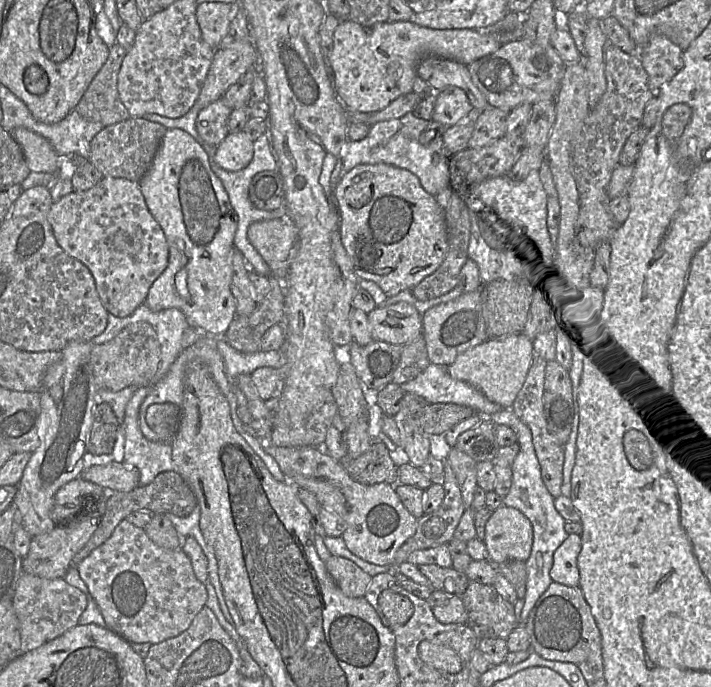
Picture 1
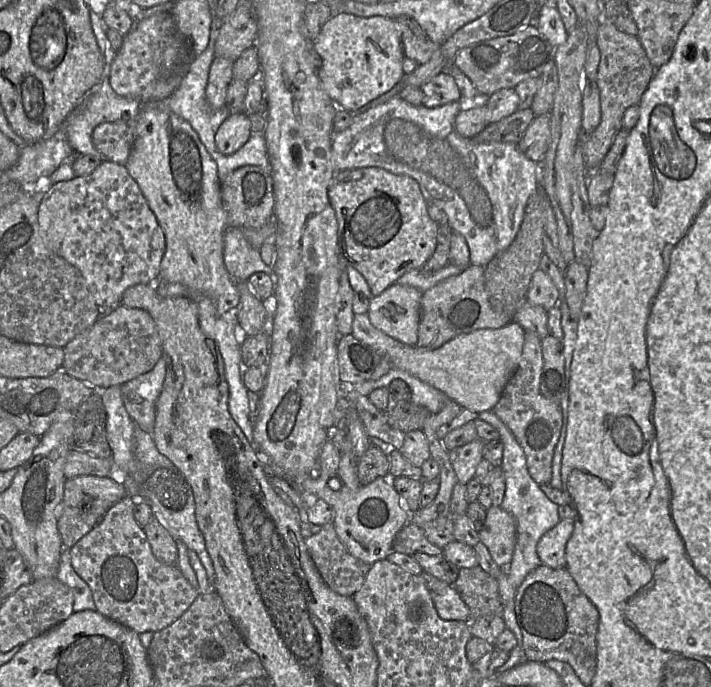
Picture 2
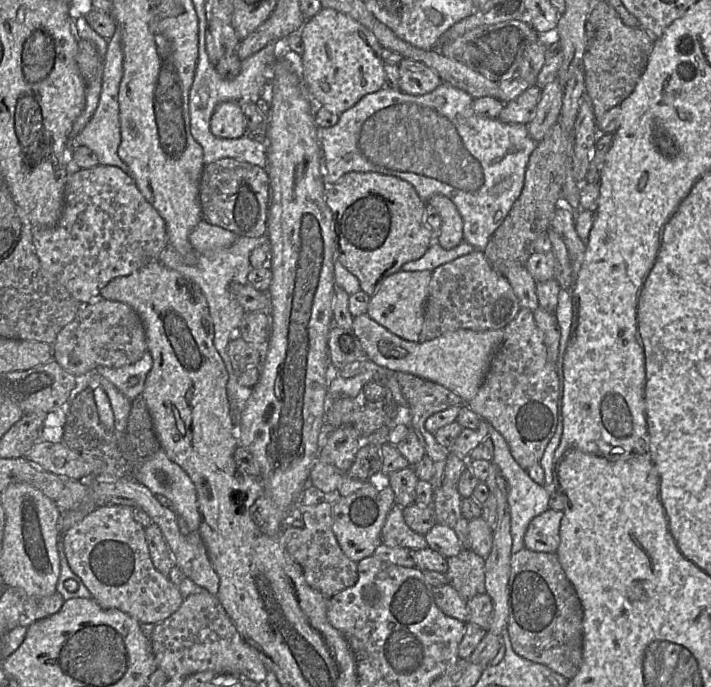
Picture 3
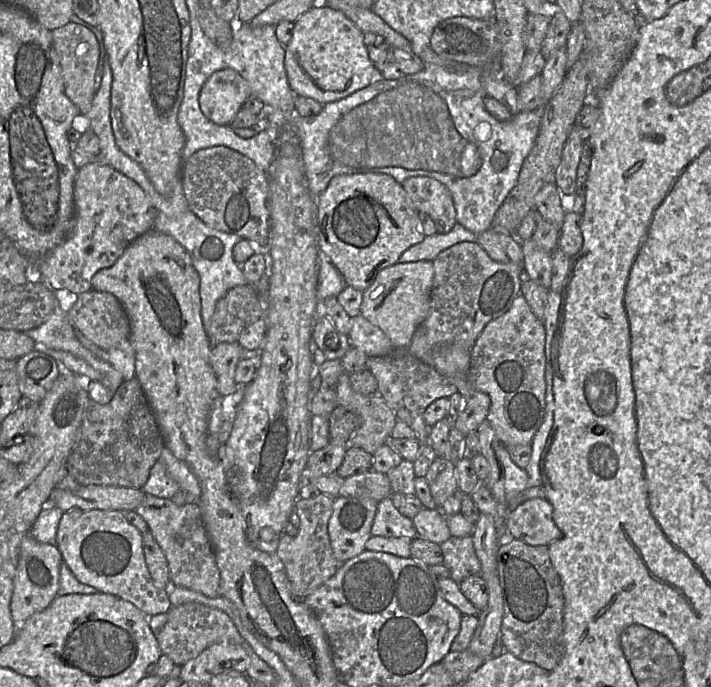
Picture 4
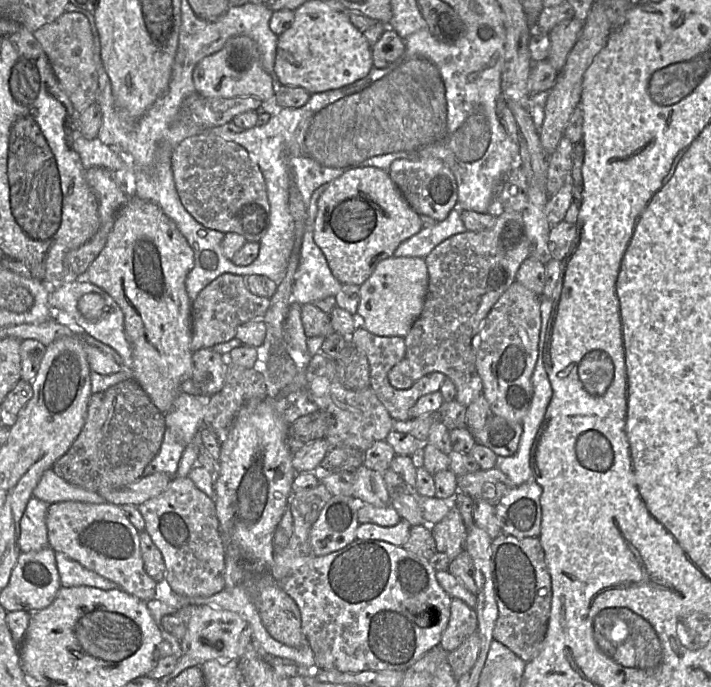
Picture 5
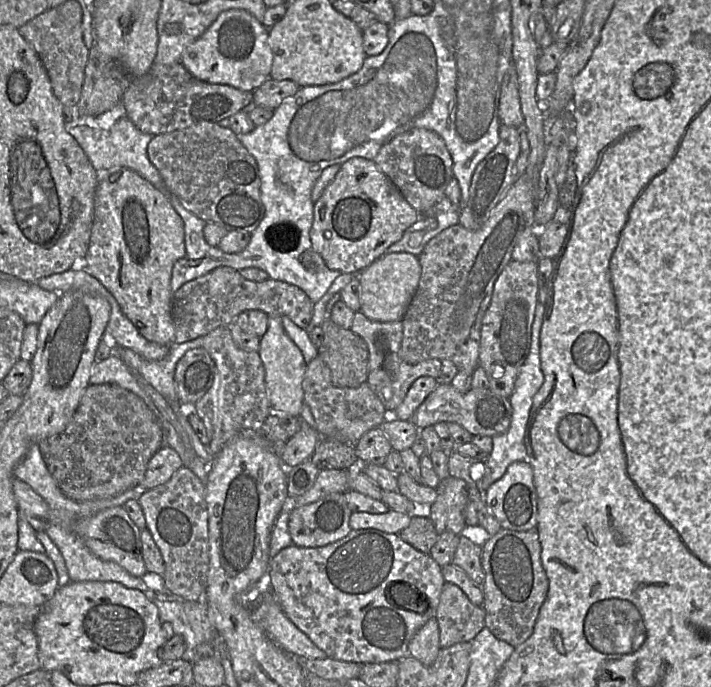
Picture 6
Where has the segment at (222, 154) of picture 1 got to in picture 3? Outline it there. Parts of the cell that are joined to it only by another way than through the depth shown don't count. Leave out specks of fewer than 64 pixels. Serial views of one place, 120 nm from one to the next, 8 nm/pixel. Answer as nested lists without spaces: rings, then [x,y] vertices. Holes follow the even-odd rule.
[[[223,102],[216,106],[210,121],[211,132],[219,138],[240,138],[247,130],[240,103]]]

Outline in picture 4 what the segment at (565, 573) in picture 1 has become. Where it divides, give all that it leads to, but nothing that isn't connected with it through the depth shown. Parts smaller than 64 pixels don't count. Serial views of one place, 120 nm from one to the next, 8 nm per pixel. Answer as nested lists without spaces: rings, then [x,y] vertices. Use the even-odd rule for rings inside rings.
[[[537,497],[506,513],[503,533],[533,546],[548,546],[562,536],[553,520],[553,506],[545,498]]]

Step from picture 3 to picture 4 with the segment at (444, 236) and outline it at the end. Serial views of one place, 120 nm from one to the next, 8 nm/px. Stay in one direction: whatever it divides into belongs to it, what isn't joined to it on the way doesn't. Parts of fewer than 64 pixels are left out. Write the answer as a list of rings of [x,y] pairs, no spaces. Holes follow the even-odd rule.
[[[427,176],[407,178],[402,186],[419,213],[428,214],[440,234],[448,233],[457,223],[450,191],[438,180]]]

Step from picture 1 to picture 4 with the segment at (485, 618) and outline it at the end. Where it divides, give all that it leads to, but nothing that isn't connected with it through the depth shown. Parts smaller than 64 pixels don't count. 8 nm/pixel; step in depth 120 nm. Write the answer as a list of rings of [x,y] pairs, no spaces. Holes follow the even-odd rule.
[[[451,536],[440,545],[443,563],[456,583],[471,575],[481,575],[481,563],[476,555],[472,537]]]

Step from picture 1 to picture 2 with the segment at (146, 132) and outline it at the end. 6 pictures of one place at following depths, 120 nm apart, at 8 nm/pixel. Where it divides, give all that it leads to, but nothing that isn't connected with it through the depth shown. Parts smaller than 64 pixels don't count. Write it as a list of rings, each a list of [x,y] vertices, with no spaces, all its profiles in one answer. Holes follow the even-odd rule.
[[[136,121],[105,122],[92,132],[92,142],[104,160],[126,164],[134,145]]]

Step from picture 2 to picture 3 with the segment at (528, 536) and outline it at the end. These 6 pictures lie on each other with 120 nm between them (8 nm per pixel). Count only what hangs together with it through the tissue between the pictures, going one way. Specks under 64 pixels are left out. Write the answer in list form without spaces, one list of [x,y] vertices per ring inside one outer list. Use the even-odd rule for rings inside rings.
[[[488,423],[489,438],[493,442],[494,446],[494,456],[493,463],[497,465],[501,471],[503,477],[505,478],[508,486],[508,504],[510,509],[510,518],[511,518],[511,536],[513,539],[512,544],[512,554],[517,553],[521,549],[525,548],[524,536],[529,526],[531,520],[542,514],[543,512],[549,509],[549,498],[550,495],[536,482],[534,482],[527,472],[523,470],[515,461],[512,456],[509,446],[503,436],[491,425]]]

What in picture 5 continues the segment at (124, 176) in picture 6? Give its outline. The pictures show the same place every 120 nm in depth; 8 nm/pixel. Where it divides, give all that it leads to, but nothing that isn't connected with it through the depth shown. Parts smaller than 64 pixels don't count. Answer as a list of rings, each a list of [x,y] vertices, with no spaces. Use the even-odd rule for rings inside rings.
[[[133,195],[128,202],[119,210],[113,229],[109,234],[107,243],[99,256],[92,262],[86,273],[79,276],[77,279],[89,281],[100,287],[111,295],[121,307],[124,314],[125,333],[127,340],[132,348],[133,356],[133,378],[140,387],[149,396],[153,404],[163,413],[166,414],[173,405],[176,397],[182,392],[182,384],[191,379],[193,373],[193,351],[191,350],[192,339],[192,320],[191,306],[192,301],[187,293],[186,278],[189,272],[194,267],[194,252],[190,247],[186,238],[179,231],[176,224],[162,211],[162,209],[153,202],[142,200]]]

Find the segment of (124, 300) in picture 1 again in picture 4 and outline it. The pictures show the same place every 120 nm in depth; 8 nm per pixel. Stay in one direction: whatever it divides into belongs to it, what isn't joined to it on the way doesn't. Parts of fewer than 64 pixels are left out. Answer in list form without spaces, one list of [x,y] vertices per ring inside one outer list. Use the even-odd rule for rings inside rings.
[[[102,161],[86,164],[78,170],[74,183],[76,219],[69,237],[39,261],[40,272],[53,291],[77,296],[92,289],[91,280],[101,269],[111,267],[139,236],[154,229],[157,209],[145,191],[131,178]]]

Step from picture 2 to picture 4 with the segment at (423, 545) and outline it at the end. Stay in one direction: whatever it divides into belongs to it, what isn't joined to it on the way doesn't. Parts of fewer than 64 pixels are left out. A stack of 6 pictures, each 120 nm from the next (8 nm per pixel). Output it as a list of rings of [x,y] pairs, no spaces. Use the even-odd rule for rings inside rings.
[[[390,498],[378,502],[371,534],[388,538],[405,537],[410,540],[418,536],[412,520],[397,510]]]

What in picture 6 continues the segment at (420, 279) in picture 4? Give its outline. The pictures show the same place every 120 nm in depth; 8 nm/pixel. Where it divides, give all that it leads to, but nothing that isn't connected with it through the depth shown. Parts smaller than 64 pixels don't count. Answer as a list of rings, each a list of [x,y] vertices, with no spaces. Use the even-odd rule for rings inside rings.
[[[407,252],[384,254],[357,277],[361,285],[360,311],[372,321],[401,321],[417,291],[421,264],[417,256]]]

